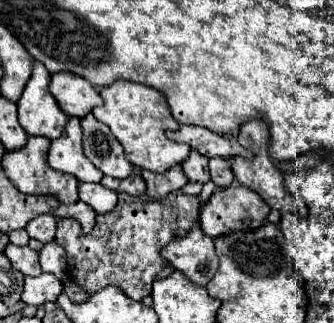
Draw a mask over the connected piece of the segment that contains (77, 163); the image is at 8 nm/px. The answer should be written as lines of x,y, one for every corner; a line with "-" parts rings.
71,117
65,125
65,133
51,141
49,147
49,165
57,171
71,173
79,181
99,183
103,173
97,171
97,167
85,157
83,153
83,141
81,141
81,121
77,117

